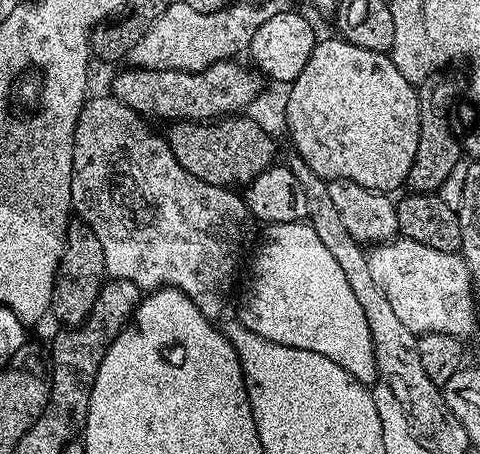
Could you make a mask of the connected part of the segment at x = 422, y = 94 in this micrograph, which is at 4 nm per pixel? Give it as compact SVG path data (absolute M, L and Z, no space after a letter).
M447 72L429 75L424 82L418 83L419 95L419 135L417 136L417 156L413 156L413 168L409 172L406 185L416 194L438 192L441 184L449 177L449 172L461 164L461 142L451 131L451 122L447 119L447 109L451 106L451 97L455 94L455 82Z

